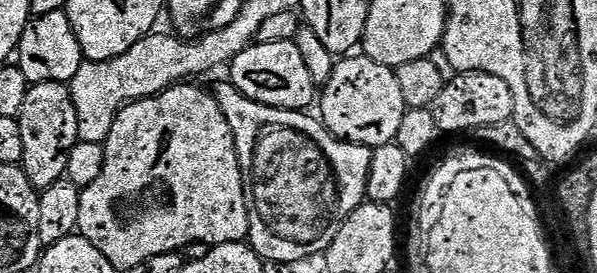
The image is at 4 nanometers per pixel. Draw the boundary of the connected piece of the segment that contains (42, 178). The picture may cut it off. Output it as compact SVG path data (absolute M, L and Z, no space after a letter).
M37 81L22 103L19 118L22 127L22 168L30 183L38 191L61 180L67 171L68 153L78 142L78 115L72 102L72 91L67 84L59 81Z

